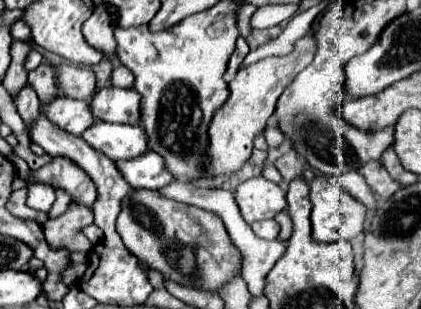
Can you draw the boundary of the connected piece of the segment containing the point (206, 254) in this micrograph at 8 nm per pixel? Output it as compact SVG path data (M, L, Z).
M140 189L126 197L122 201L116 229L126 249L138 261L182 287L218 293L218 285L226 285L226 281L242 269L242 253L234 247L222 219L216 213L164 199L158 191Z

